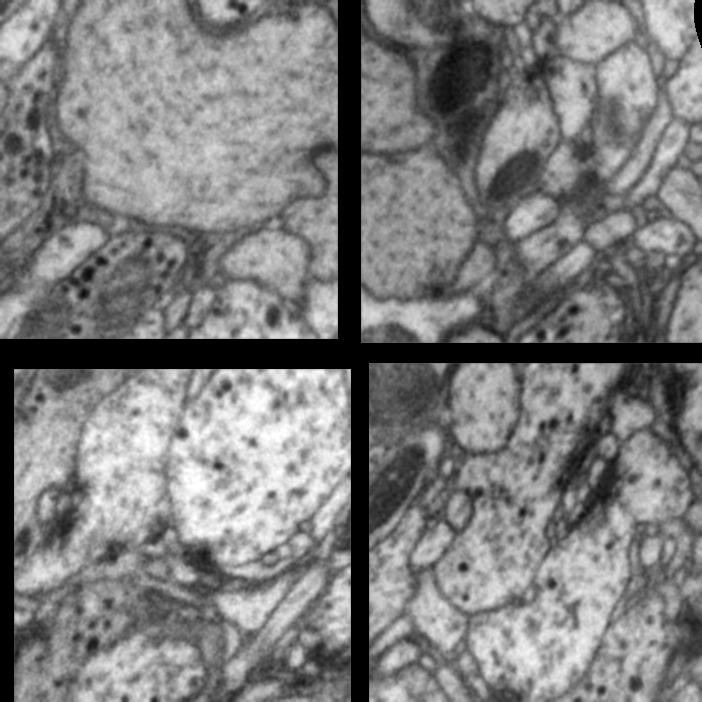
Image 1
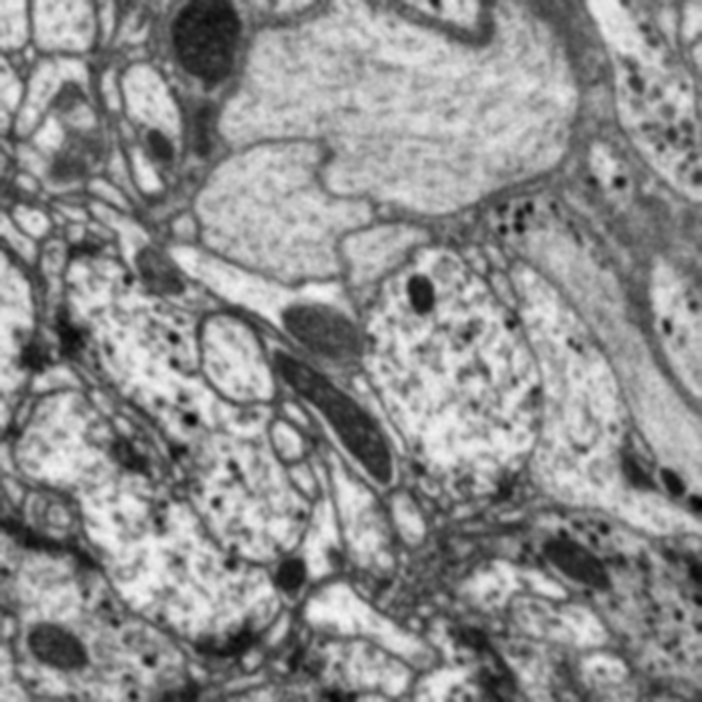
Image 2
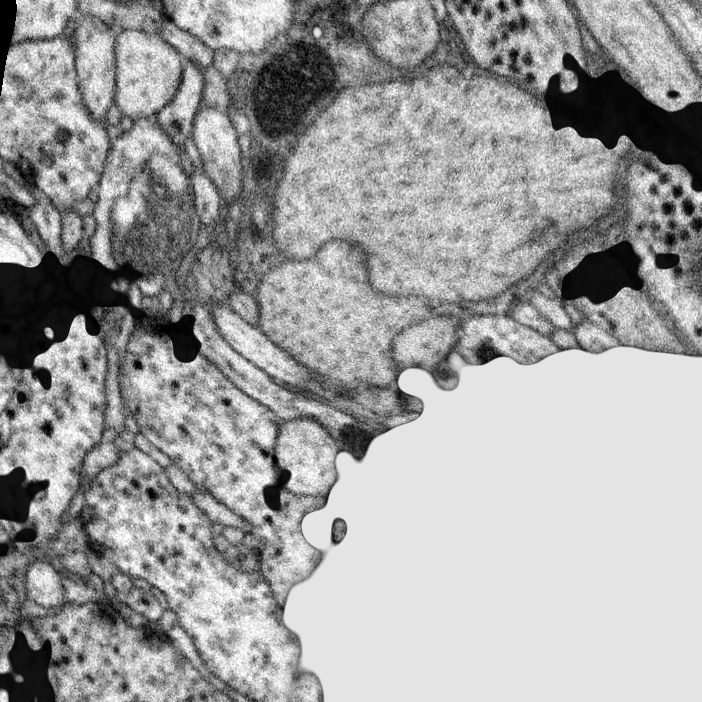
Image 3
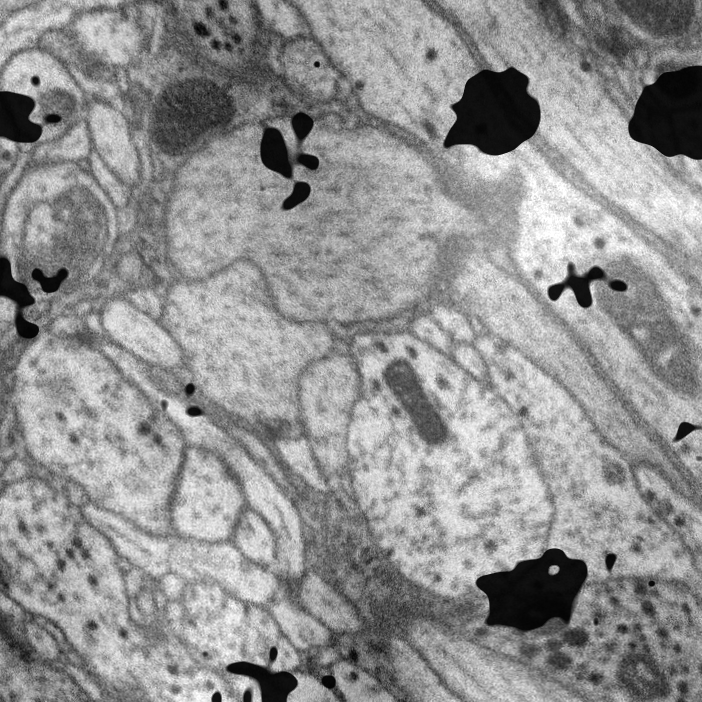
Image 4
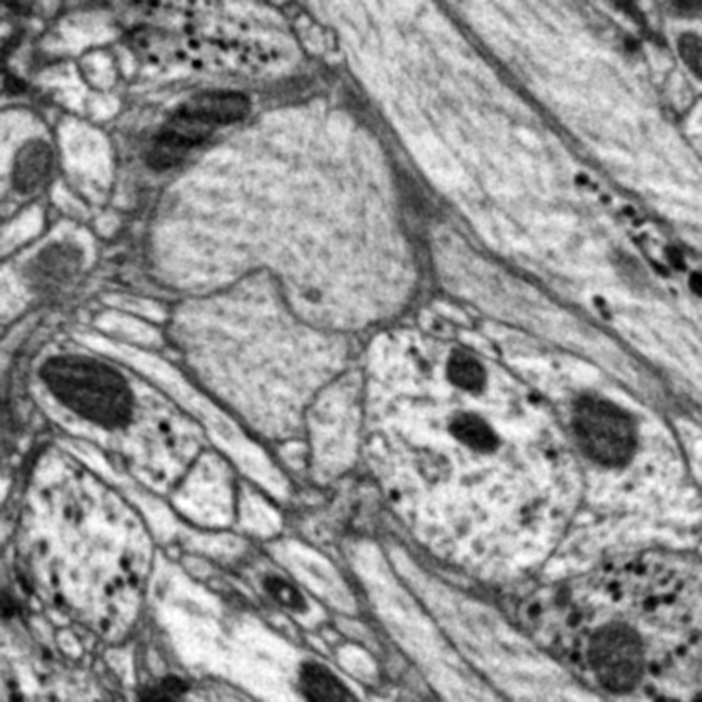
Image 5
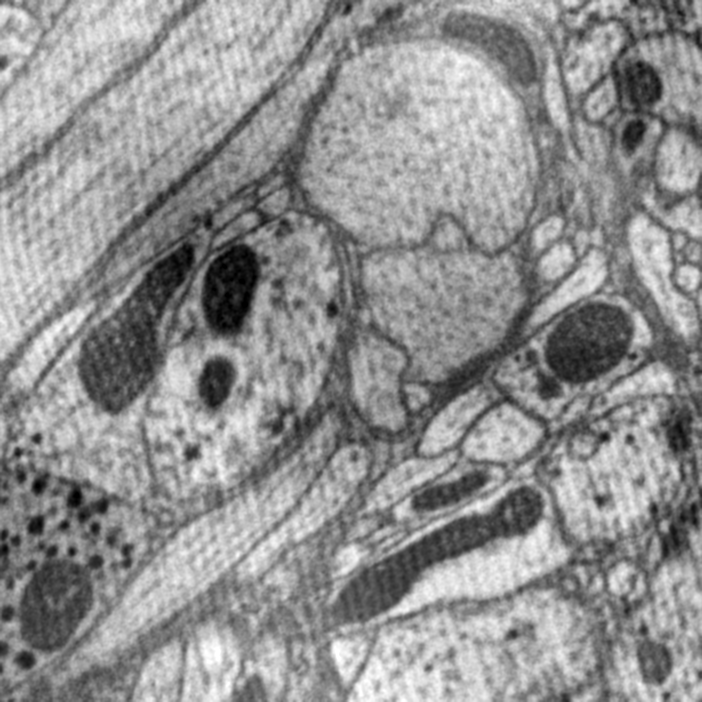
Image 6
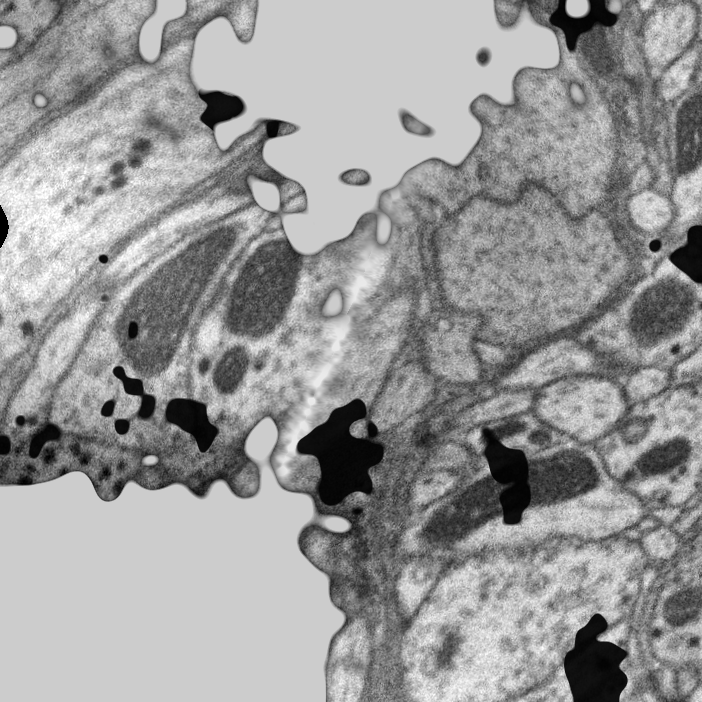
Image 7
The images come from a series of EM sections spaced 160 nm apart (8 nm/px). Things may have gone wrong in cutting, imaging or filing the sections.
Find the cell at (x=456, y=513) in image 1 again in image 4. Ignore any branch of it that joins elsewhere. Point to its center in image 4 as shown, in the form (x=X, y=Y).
(x=250, y=536)

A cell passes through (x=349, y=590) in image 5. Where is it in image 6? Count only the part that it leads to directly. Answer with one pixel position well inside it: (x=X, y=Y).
(x=414, y=473)

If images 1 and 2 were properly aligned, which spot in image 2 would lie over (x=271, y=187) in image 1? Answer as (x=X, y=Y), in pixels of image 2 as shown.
(x=409, y=173)

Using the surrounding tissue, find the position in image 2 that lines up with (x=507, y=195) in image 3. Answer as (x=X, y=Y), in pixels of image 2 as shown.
(x=433, y=121)

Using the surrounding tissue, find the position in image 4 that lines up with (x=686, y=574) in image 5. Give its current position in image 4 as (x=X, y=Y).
(x=686, y=596)

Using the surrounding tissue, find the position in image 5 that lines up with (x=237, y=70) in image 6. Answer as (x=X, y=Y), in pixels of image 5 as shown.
(x=435, y=115)

